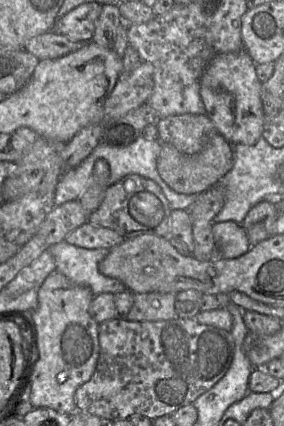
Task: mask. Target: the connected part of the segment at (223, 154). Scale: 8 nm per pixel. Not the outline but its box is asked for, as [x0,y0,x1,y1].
[157,133,234,194]

